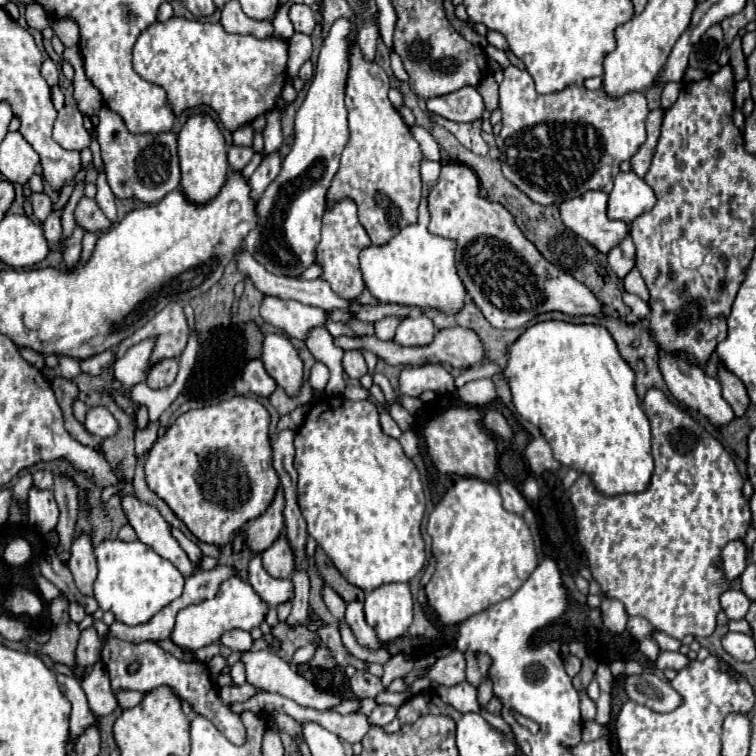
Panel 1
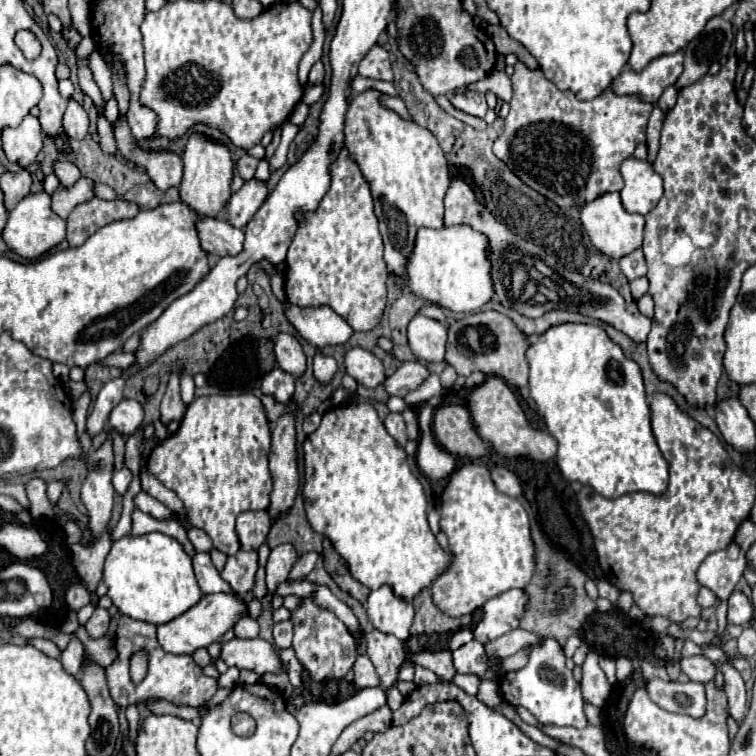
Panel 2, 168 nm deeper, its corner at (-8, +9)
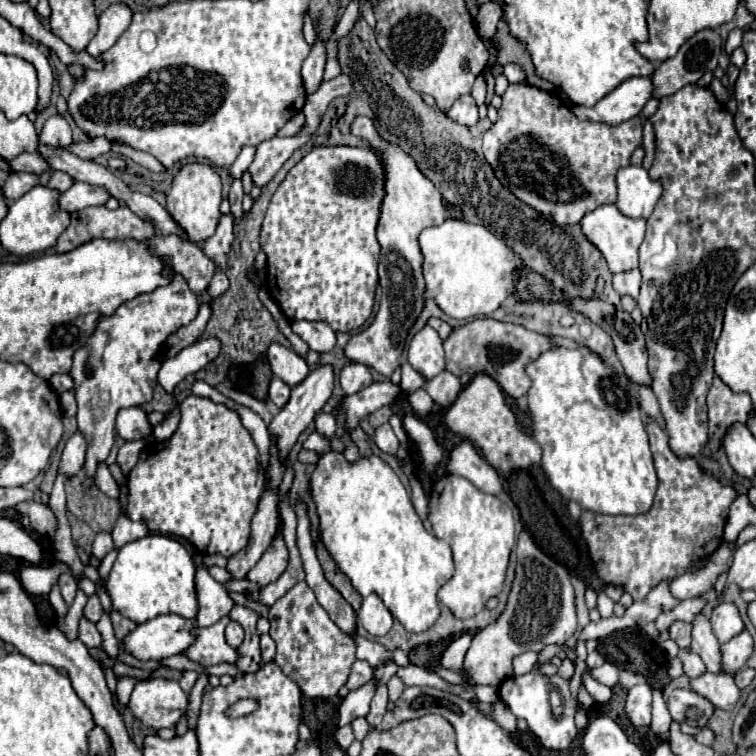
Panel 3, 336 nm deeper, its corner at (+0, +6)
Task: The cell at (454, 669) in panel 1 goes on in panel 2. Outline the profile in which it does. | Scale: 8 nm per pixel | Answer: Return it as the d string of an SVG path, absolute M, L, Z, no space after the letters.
M472 640L464 644L462 648L452 652L454 668L460 674L476 674L480 680L494 680L500 676L500 658L488 656L484 644L478 640Z

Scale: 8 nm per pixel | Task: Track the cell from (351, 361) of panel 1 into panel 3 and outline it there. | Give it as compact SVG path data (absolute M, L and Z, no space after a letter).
M346 363L340 371L340 385L346 395L354 395L372 383L372 373L362 363Z

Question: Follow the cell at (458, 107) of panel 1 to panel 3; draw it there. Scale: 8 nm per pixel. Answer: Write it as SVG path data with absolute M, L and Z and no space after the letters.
M464 95L454 101L454 105L446 113L450 119L454 119L460 125L476 125L478 123L478 107L470 95Z

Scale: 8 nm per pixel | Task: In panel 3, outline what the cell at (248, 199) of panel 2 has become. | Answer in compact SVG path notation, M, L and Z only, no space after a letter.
M226 213L220 217L216 233L204 241L202 249L212 261L216 261L218 267L226 267L226 253L230 249L232 239L234 239L234 217L232 213Z

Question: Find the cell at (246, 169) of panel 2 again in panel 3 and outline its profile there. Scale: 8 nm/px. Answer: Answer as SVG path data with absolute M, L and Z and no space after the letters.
M234 179L232 185L230 185L228 199L230 199L230 211L232 211L232 215L236 217L236 221L242 217L242 195L244 195L242 181L240 181L240 179Z

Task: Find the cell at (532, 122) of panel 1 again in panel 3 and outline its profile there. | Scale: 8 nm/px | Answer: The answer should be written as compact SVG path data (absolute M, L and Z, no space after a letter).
M510 83L508 89L506 89L506 93L502 95L502 105L500 105L500 109L498 109L498 121L496 121L496 123L490 127L490 131L486 131L486 135L484 135L484 149L482 149L482 151L484 151L486 161L492 165L496 177L500 179L500 183L502 183L506 189L510 189L520 201L528 203L532 209L540 211L542 215L552 217L558 225L572 225L572 223L578 223L580 217L584 217L584 213L590 213L592 209L596 209L596 207L600 207L600 205L604 205L604 203L614 203L614 201L616 201L616 181L614 181L616 171L618 171L620 167L626 167L626 165L630 163L632 151L634 151L636 147L640 147L640 145L642 145L642 117L632 117L632 119L622 121L622 123L618 123L618 125L594 123L594 121L580 121L562 101L558 101L556 95L552 95L552 93L548 93L548 91L542 91L542 89L538 89L538 87L532 87L532 85L528 85L528 83Z

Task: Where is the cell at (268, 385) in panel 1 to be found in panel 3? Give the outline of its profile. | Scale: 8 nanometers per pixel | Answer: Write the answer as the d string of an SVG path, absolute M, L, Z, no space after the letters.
M274 377L274 379L270 381L268 399L270 399L278 409L282 409L282 407L288 403L288 397L290 397L290 387L288 387L284 381L280 381L278 377Z

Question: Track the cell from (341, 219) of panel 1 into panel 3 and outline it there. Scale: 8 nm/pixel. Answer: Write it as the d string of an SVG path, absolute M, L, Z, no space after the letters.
M314 147L288 171L270 199L260 243L268 257L268 293L290 321L322 319L342 333L368 321L378 285L376 223L382 195L384 171L370 149Z

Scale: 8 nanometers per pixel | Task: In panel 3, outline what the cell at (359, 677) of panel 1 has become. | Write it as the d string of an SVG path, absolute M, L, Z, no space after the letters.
M356 661L356 663L352 665L352 669L350 669L346 687L348 687L350 691L354 691L354 689L366 685L366 683L372 679L372 673L374 673L374 669L372 669L366 661Z

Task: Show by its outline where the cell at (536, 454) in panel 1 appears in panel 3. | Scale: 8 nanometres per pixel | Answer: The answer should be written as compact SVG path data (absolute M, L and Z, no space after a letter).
M480 373L476 375L456 397L456 401L444 413L444 425L454 431L456 435L468 439L484 457L486 461L498 471L512 471L512 469L528 469L534 463L540 463L542 449L540 445L526 433L520 431L516 423L516 415L504 401L504 393L500 385Z

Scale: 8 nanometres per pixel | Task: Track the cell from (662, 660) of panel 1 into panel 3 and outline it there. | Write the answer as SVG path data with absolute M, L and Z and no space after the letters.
M702 673L700 677L690 679L690 687L720 709L732 709L740 697L740 689L728 673Z

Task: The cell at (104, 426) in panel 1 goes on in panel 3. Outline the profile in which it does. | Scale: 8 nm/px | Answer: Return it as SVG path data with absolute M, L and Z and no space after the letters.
M128 407L120 409L116 415L116 433L124 441L132 441L136 437L146 437L152 433L152 427L146 419L146 411L140 407Z

